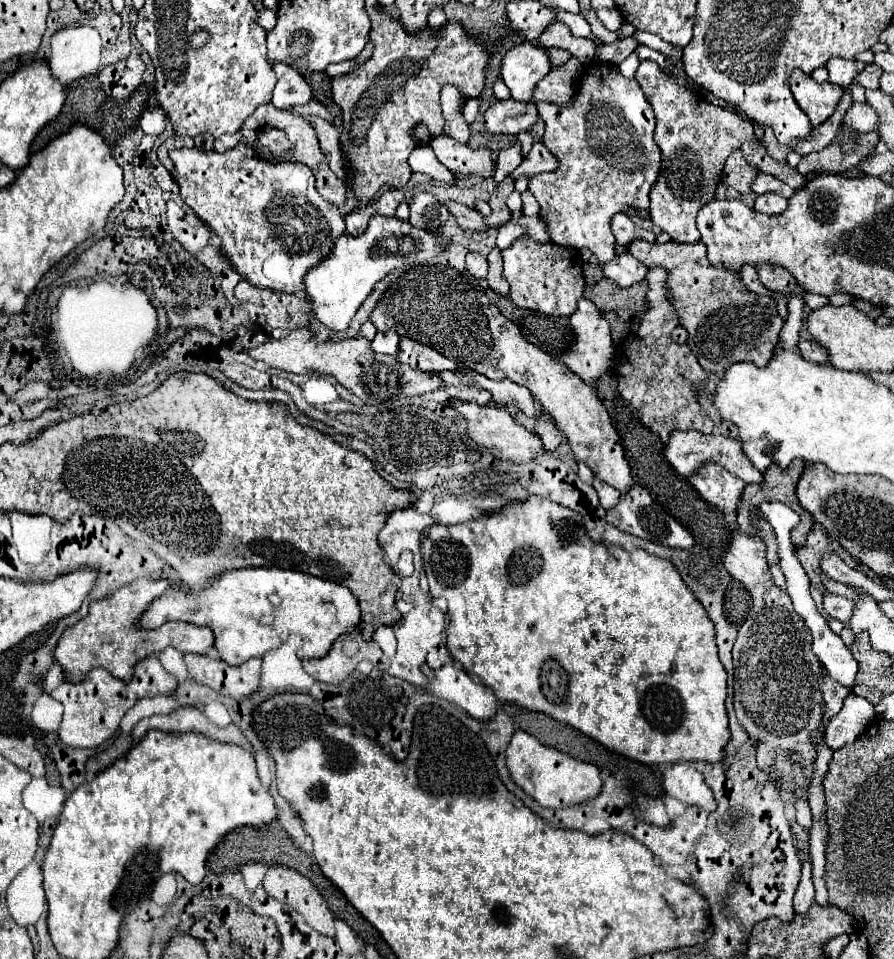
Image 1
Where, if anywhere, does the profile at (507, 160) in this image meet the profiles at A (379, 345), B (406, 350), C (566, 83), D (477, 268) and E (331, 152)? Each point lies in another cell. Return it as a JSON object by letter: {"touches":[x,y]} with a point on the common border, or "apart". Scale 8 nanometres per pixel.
{"A":"apart","B":"apart","C":"apart","D":"apart","E":"apart"}

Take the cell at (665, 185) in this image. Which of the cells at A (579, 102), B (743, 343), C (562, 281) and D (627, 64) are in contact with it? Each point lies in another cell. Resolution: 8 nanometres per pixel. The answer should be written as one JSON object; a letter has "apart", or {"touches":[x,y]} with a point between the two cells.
{"A":{"touches":[653,139]},"B":{"touches":[685,242]},"C":"apart","D":{"touches":[636,69]}}

